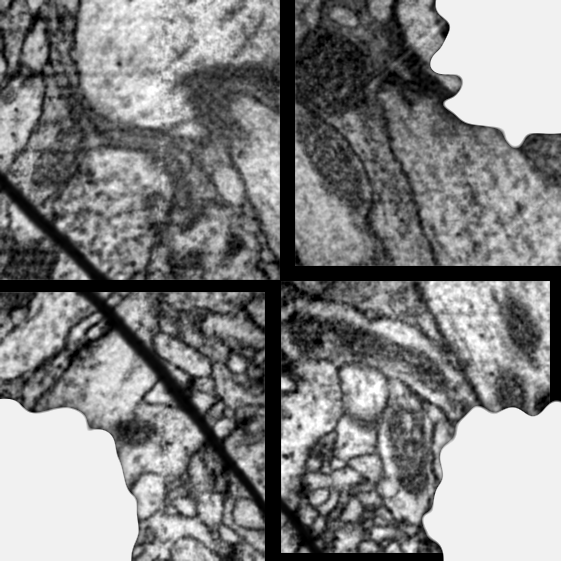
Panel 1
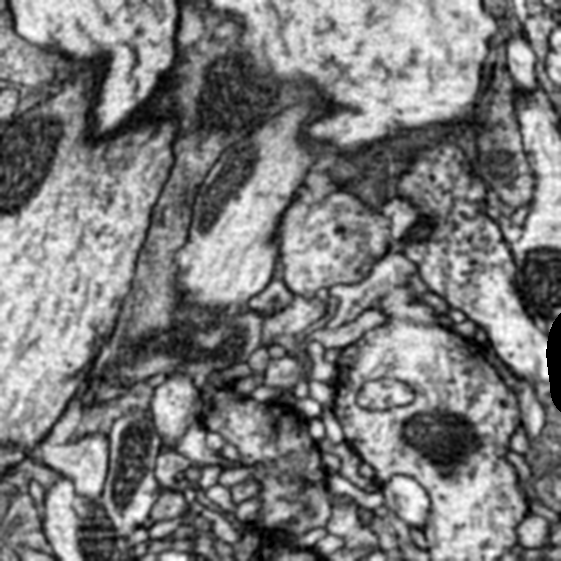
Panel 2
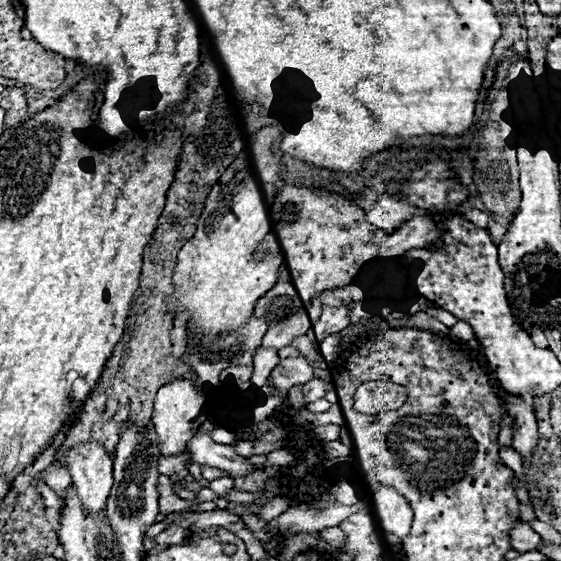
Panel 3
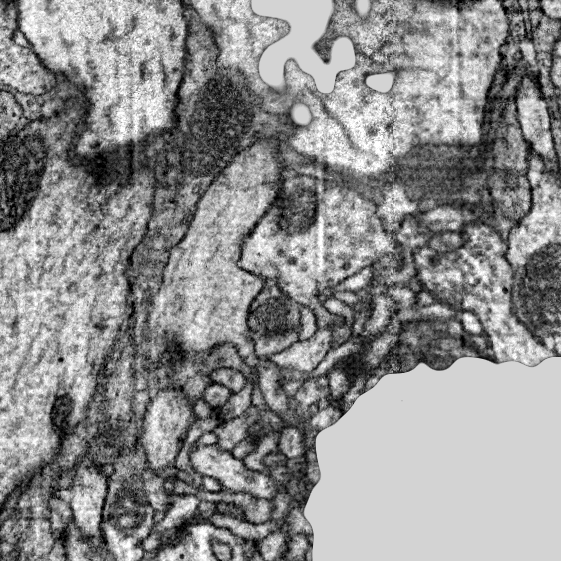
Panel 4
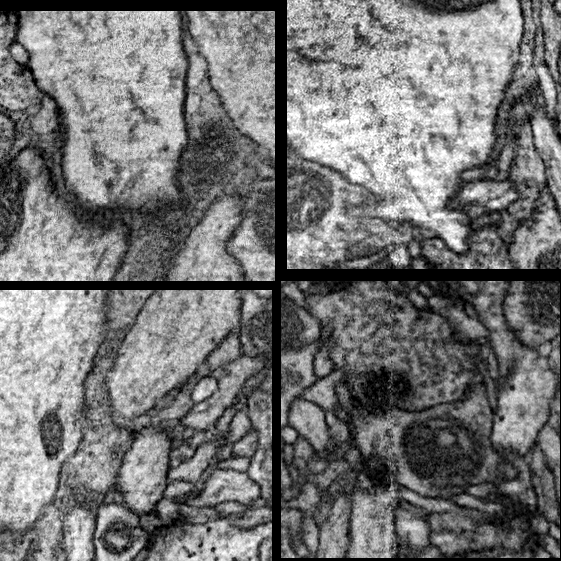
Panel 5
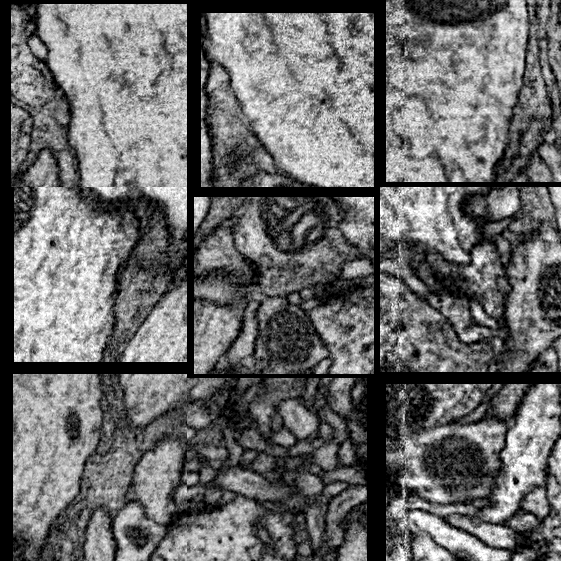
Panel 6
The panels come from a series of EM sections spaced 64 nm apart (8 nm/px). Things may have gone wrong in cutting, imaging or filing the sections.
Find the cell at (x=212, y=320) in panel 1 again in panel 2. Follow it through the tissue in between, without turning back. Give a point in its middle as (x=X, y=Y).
(x=303, y=313)

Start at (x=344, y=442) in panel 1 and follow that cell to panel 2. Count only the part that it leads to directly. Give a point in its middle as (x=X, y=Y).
(x=192, y=446)

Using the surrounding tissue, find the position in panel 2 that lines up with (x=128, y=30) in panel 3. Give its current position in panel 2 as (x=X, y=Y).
(x=114, y=36)

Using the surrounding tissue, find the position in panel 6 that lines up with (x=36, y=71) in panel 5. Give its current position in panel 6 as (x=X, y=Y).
(x=53, y=63)

